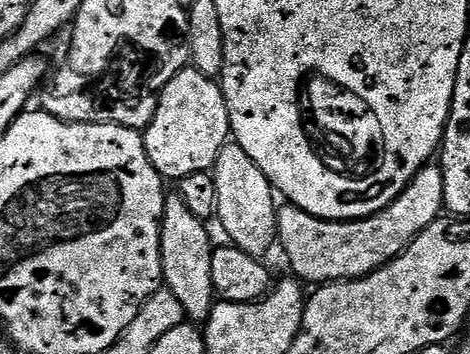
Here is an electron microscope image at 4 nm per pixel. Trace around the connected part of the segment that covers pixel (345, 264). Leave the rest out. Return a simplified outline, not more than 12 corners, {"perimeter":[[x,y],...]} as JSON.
{"perimeter":[[431,163],[386,209],[325,221],[286,203],[278,241],[298,277],[353,281],[443,216]]}

